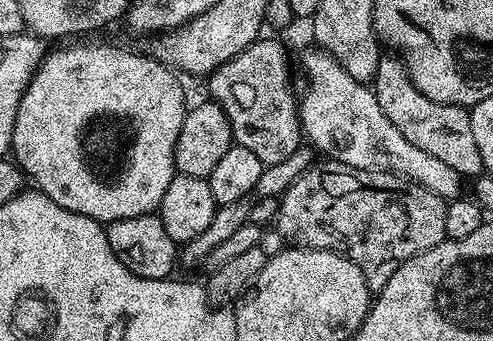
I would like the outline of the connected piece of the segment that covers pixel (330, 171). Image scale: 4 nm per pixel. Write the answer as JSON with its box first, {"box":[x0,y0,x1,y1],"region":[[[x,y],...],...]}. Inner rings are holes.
{"box":[277,158,444,290],"region":[[[327,158],[301,174],[301,178],[297,178],[297,182],[293,182],[293,186],[289,186],[289,190],[285,190],[279,197],[277,231],[284,245],[324,248],[337,253],[338,256],[344,256],[355,267],[362,283],[366,287],[368,284],[371,290],[378,290],[402,260],[423,248],[439,243],[444,235],[444,209],[442,199],[410,180],[400,179],[390,172],[365,170]]]}

